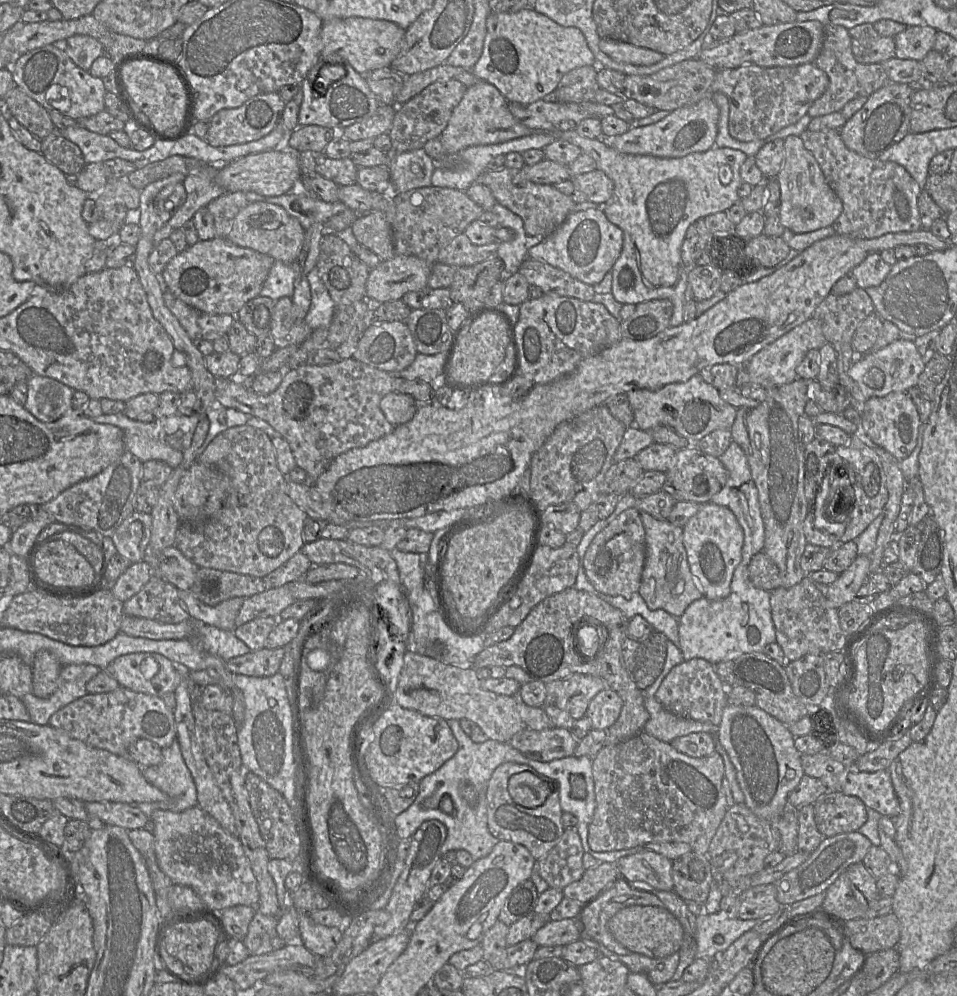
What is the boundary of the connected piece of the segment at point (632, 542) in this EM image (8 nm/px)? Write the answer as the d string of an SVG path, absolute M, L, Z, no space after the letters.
M632 507L624 510L592 540L584 557L584 569L593 587L606 595L630 599L639 591L645 563L646 540L640 512Z

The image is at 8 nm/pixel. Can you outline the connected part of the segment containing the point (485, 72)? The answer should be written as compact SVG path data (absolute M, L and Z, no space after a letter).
M526 8L515 13L492 11L488 15L482 54L469 72L479 80L492 84L508 102L530 104L553 93L566 73L588 65L597 66L597 61L578 28L561 26L534 9Z

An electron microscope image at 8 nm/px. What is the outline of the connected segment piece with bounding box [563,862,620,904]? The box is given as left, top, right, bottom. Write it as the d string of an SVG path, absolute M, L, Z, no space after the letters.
M599 862L586 869L580 880L567 885L563 889L563 895L582 904L589 903L614 883L619 876L615 864Z

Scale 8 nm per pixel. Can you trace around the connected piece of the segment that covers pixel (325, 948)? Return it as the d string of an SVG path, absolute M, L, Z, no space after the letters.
M299 913L299 936L306 949L317 956L329 956L342 938L344 926L327 927L315 923L309 913Z

